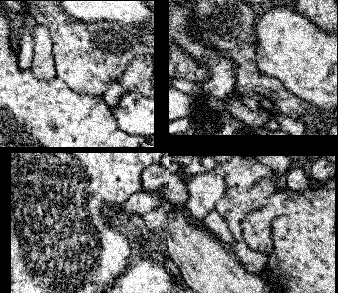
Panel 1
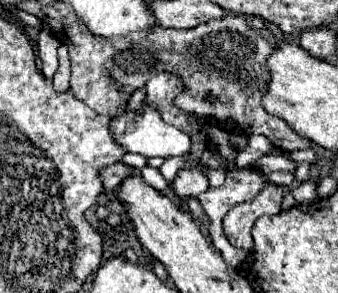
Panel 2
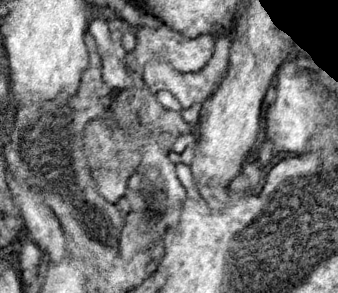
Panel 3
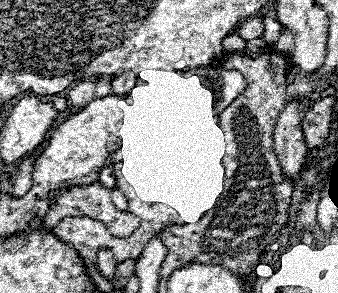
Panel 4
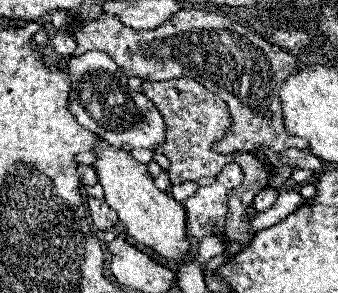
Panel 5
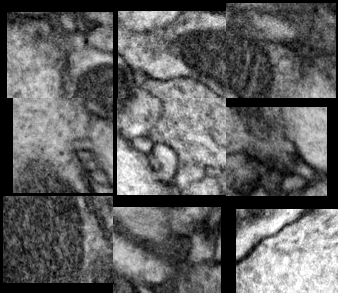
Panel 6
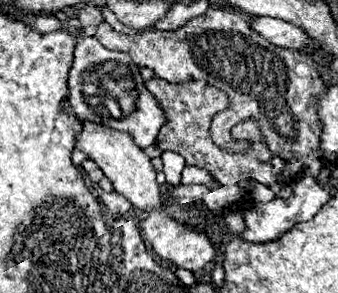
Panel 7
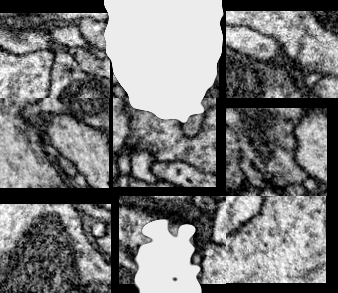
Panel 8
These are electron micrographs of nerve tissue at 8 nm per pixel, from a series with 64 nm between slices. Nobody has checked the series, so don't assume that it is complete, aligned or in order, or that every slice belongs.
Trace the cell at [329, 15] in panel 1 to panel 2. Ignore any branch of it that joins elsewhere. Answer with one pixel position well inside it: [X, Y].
[321, 42]

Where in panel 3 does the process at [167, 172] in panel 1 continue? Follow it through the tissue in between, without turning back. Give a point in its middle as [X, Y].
[214, 196]

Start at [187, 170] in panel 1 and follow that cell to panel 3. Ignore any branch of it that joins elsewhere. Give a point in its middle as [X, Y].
[186, 140]

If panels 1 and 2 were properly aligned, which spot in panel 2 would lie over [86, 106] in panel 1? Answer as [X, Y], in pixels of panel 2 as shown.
[104, 126]

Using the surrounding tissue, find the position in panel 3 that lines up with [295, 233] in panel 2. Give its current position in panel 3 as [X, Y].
[171, 0]

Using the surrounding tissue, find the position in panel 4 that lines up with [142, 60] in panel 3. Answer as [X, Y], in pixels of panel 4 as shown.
[124, 247]

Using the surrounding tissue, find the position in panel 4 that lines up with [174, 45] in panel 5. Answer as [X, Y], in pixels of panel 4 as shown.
[256, 160]

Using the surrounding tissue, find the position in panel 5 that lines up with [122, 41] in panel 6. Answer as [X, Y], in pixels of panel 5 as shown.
[111, 42]

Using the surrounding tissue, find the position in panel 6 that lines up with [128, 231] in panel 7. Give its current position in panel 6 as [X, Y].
[84, 218]

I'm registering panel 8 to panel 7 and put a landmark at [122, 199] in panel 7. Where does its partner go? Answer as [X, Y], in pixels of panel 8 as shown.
[103, 211]

